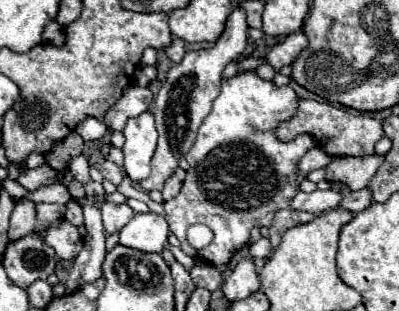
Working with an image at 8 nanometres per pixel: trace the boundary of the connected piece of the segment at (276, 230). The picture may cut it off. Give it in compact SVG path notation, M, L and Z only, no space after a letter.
M281 209L275 213L275 219L269 227L269 243L273 249L279 247L281 243L281 237L287 229L295 227L295 225L301 225L301 223L307 223L307 221L313 221L315 215L307 213L307 211L295 211L295 209Z

